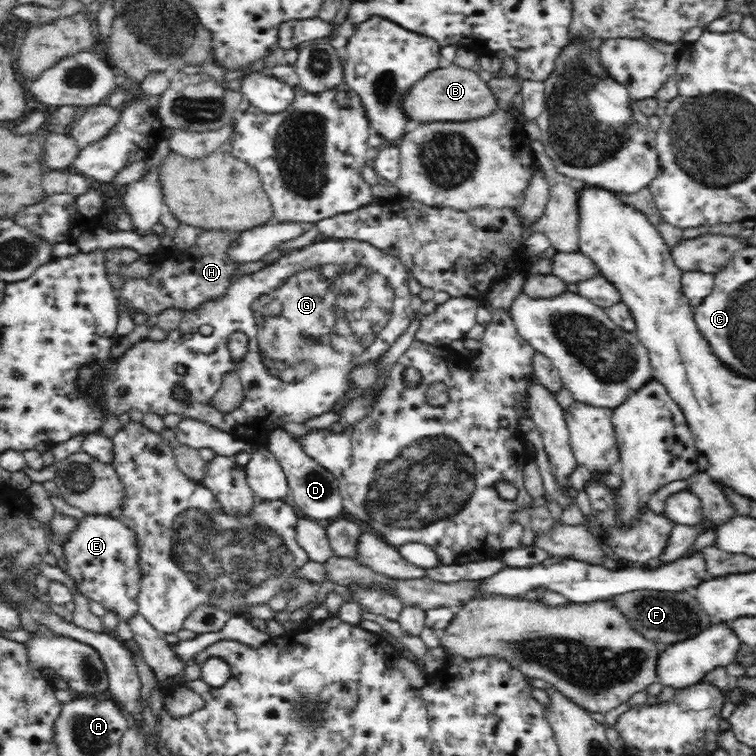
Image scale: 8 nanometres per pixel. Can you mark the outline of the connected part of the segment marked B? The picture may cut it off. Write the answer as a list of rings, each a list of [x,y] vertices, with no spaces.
[[[453,62],[446,68],[430,70],[424,78],[412,84],[399,98],[399,112],[410,122],[452,122],[486,116],[495,108],[495,98],[487,83],[478,77],[478,73],[456,66]]]

